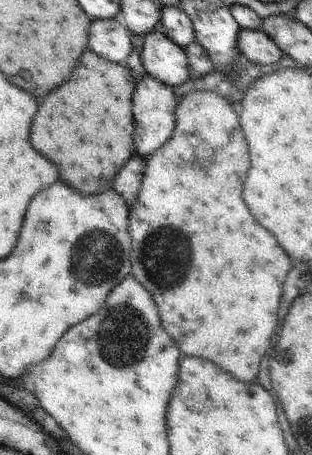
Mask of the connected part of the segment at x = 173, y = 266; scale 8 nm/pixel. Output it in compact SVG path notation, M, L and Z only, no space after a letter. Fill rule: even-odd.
M195 90L189 92L185 98L178 101L175 111L175 126L171 138L159 148L153 150L149 154L149 158L144 161L143 180L137 192L137 198L130 207L128 216L128 229L132 238L131 264L130 274L136 278L147 288L147 292L153 296L153 300L159 306L161 312L161 326L167 331L169 336L173 337L175 344L185 356L199 356L205 360L215 362L215 366L219 366L221 370L233 374L237 380L243 382L253 382L259 374L259 364L263 354L269 350L269 342L273 336L273 330L277 326L277 308L279 308L279 298L283 292L283 282L285 276L291 270L291 258L285 254L285 250L279 246L277 238L265 230L263 226L259 226L255 222L255 218L251 216L251 212L247 210L241 192L243 192L243 182L247 178L247 170L249 170L249 152L247 152L247 142L243 138L243 132L239 128L239 116L233 112L231 102L227 102L223 96L219 96L217 92L207 90ZM219 232L219 246L213 246L211 250L203 248L203 244L213 244L215 236Z

